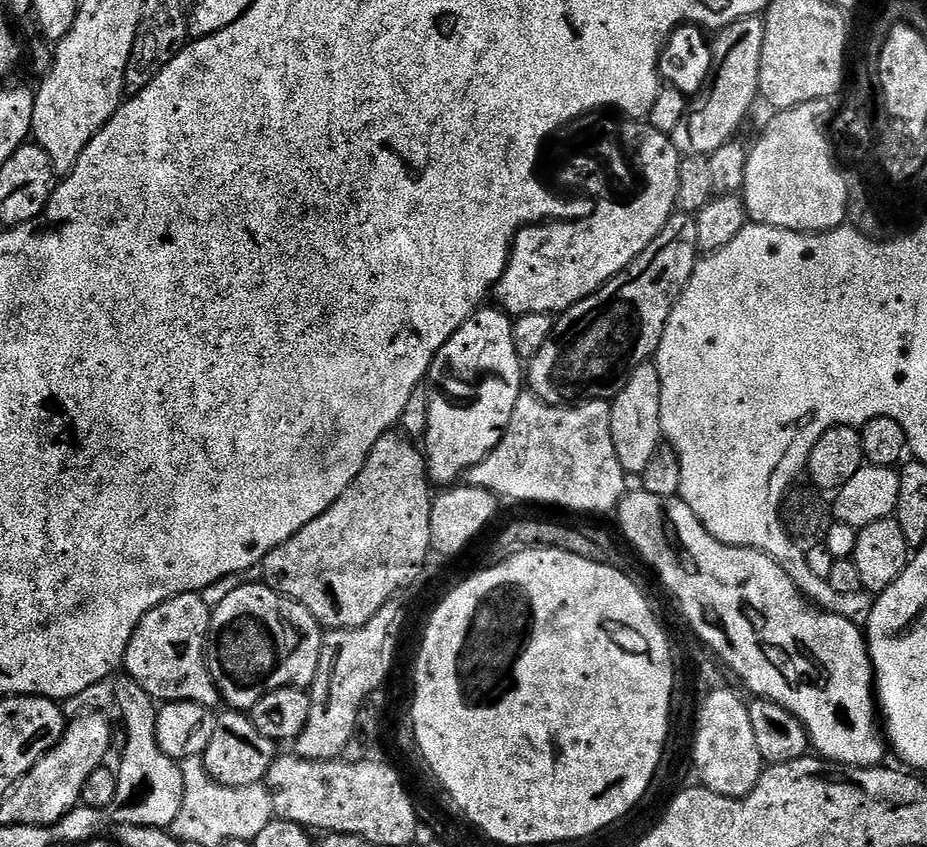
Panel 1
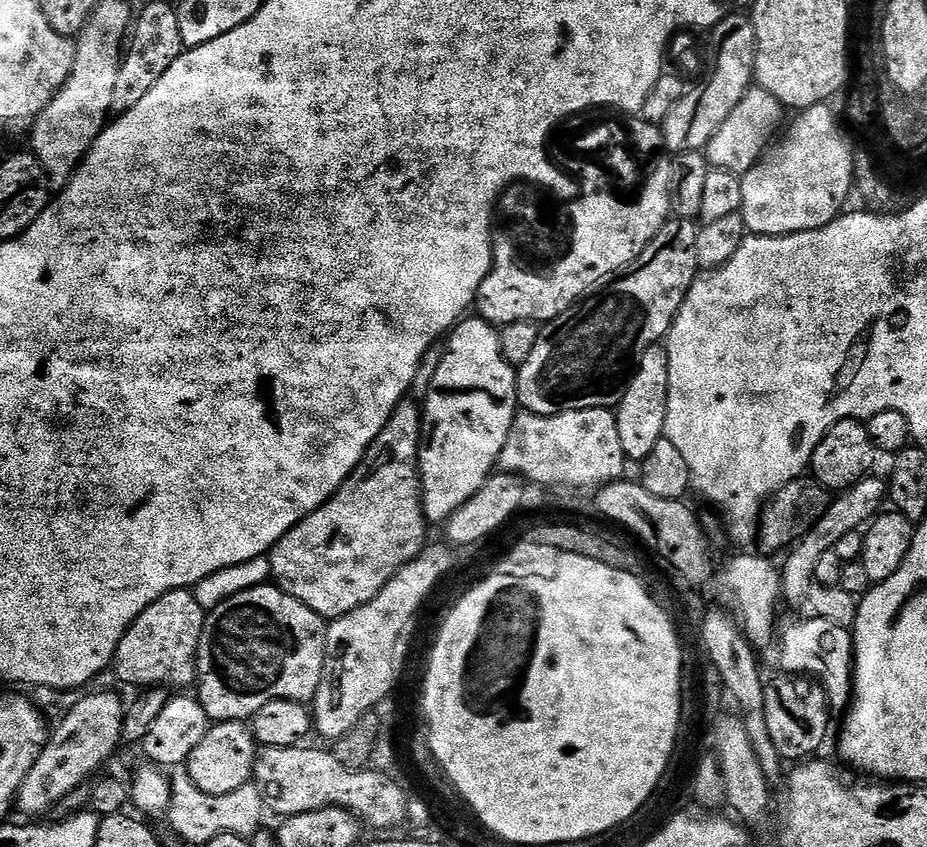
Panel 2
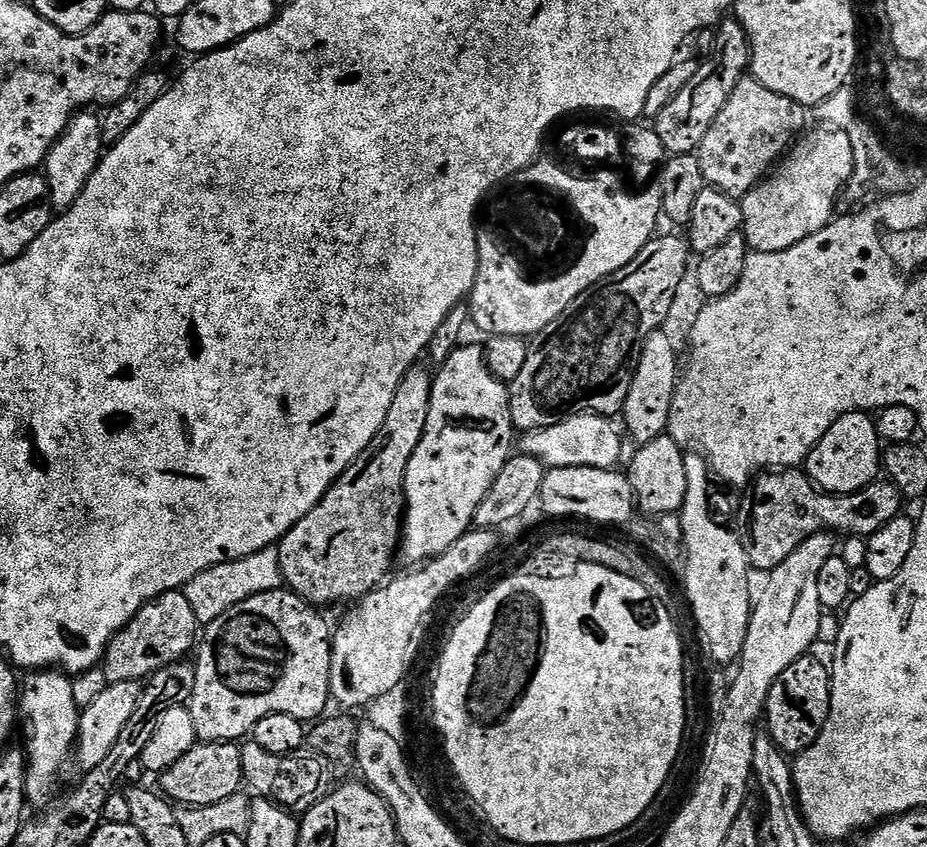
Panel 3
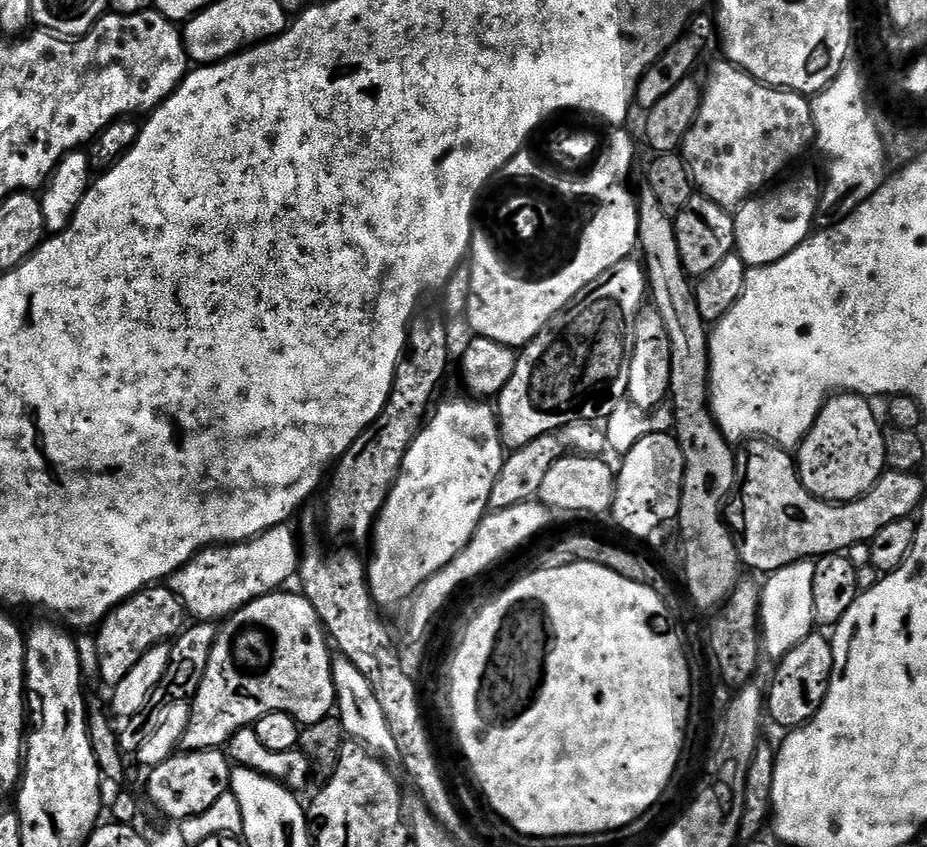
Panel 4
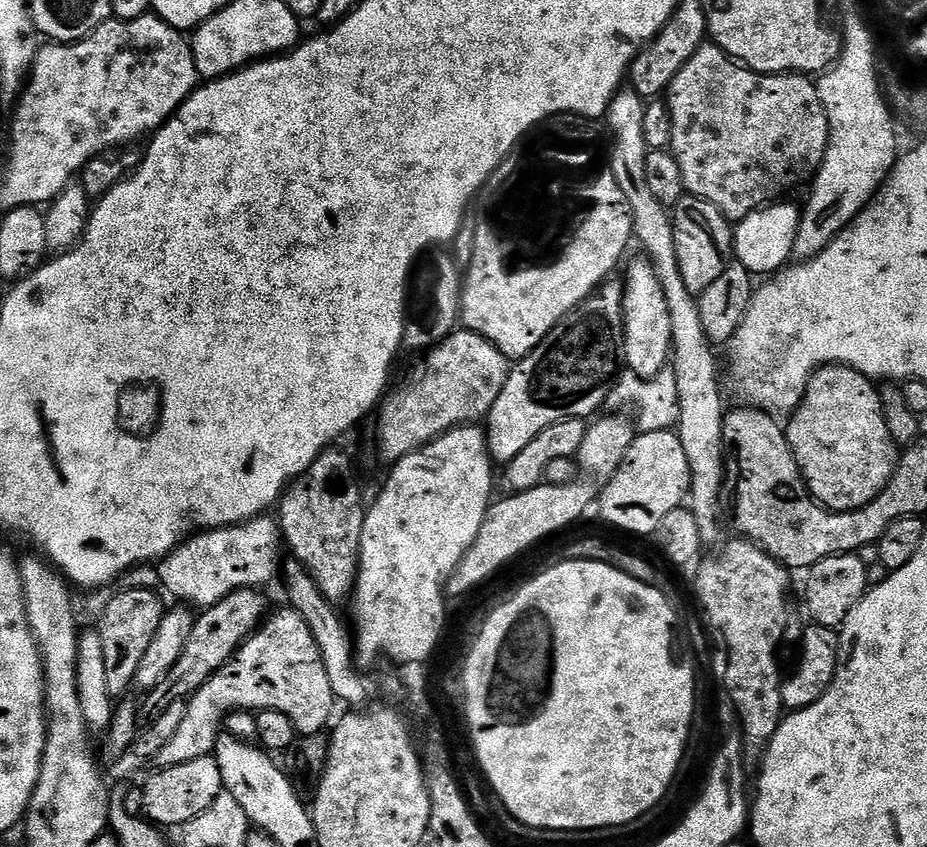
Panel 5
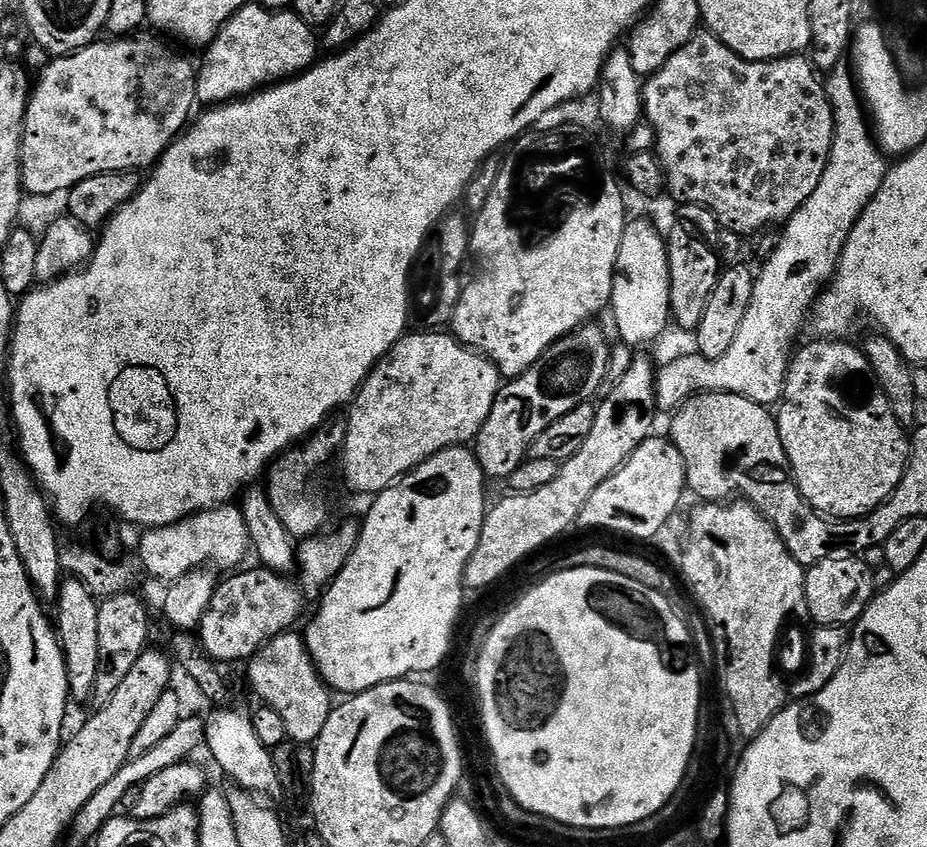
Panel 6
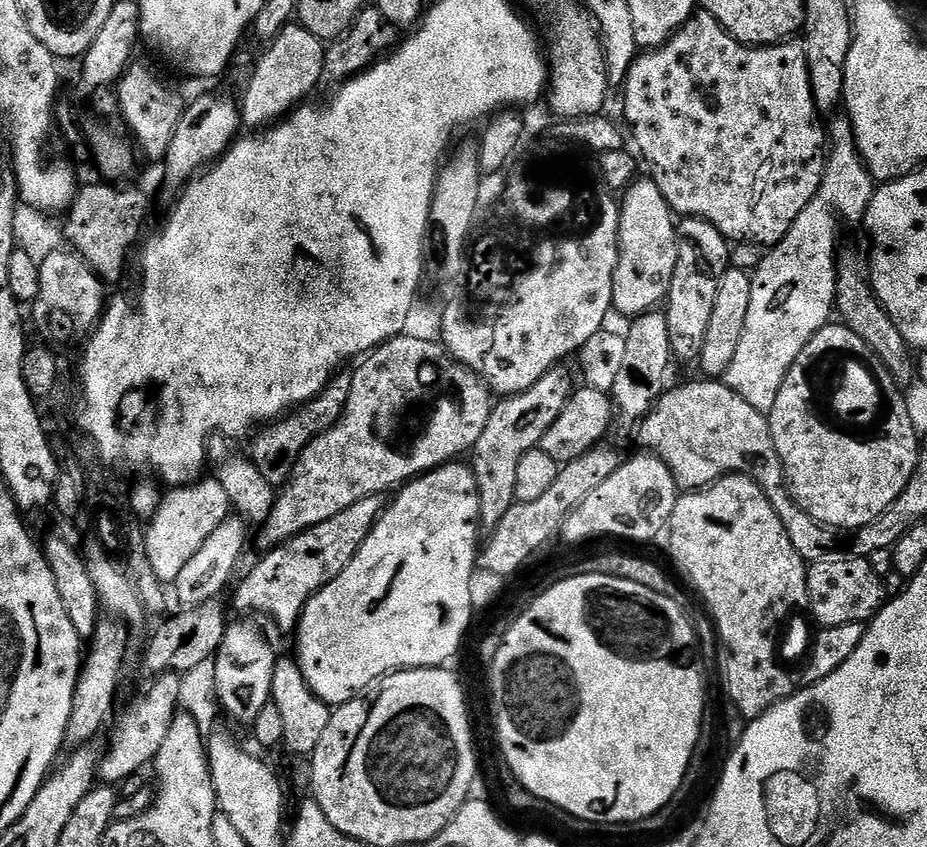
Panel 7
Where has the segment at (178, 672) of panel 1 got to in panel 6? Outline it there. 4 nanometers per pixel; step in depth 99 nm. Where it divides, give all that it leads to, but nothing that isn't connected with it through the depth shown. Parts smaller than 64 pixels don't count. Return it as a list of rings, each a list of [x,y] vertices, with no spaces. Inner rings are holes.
[[[129,590],[119,596],[111,596],[100,604],[98,610],[98,676],[94,678],[92,700],[103,706],[110,702],[114,692],[121,685],[122,680],[134,667],[134,662],[149,647],[148,644],[148,608],[135,596],[135,591]]]

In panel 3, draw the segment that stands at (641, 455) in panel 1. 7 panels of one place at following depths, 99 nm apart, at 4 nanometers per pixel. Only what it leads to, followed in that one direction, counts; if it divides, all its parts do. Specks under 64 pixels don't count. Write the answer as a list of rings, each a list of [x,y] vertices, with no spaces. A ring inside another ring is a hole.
[[[664,330],[647,333],[634,360],[630,394],[626,398],[622,413],[622,421],[624,420],[625,424],[623,427],[626,432],[628,427],[628,432],[636,439],[637,445],[648,444],[654,438],[667,433],[677,379],[676,348],[672,345],[671,338],[664,333]]]

